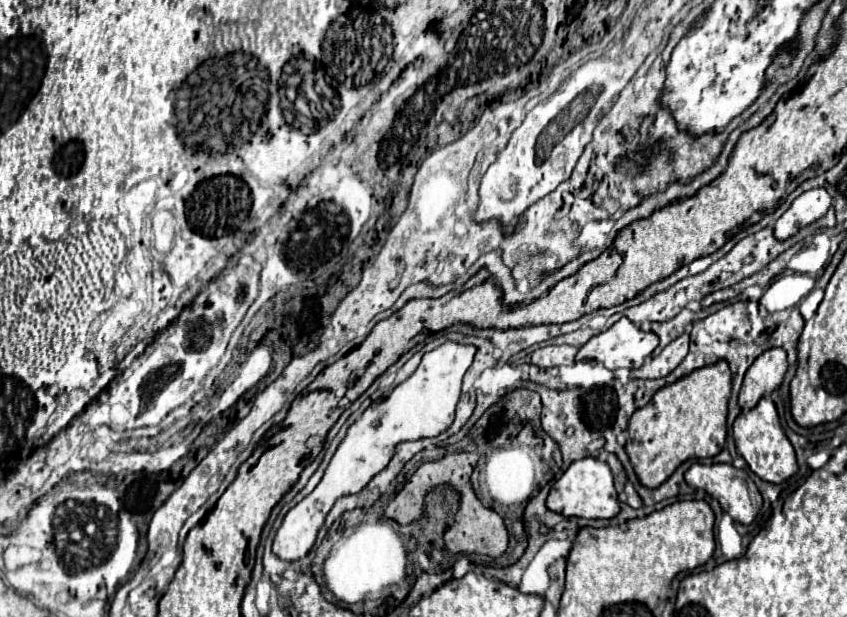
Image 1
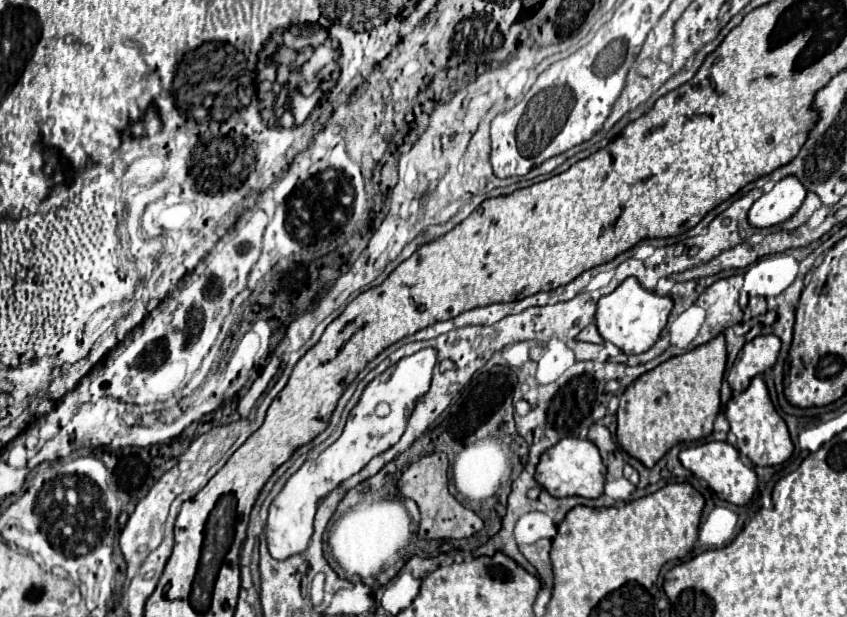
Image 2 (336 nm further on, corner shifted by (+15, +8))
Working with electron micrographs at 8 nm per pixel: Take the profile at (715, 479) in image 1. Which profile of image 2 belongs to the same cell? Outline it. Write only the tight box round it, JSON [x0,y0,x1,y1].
[680,442,758,506]

